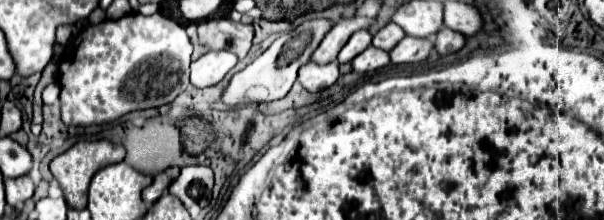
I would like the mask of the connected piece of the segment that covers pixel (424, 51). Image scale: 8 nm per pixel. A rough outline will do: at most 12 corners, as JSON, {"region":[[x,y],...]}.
{"region":[[404,36],[392,50],[392,64],[428,58],[432,42]]}

